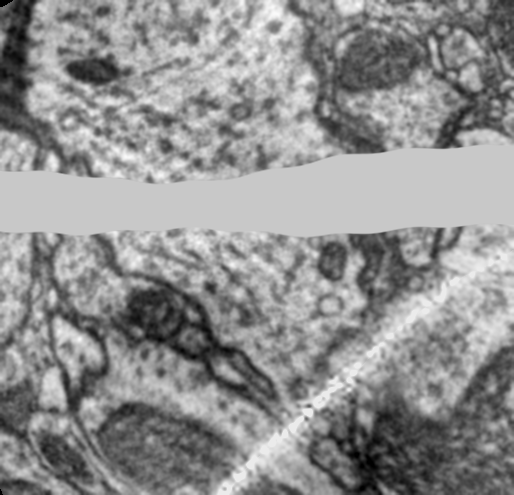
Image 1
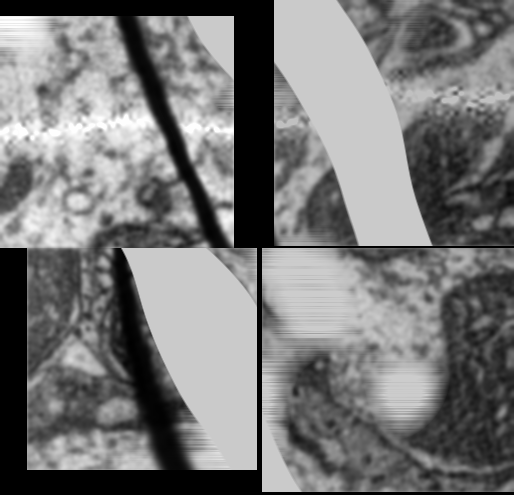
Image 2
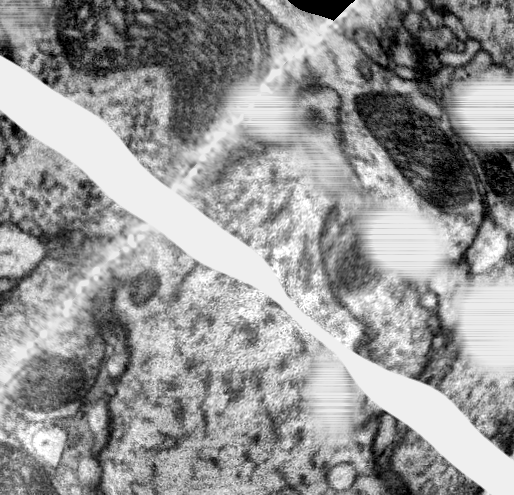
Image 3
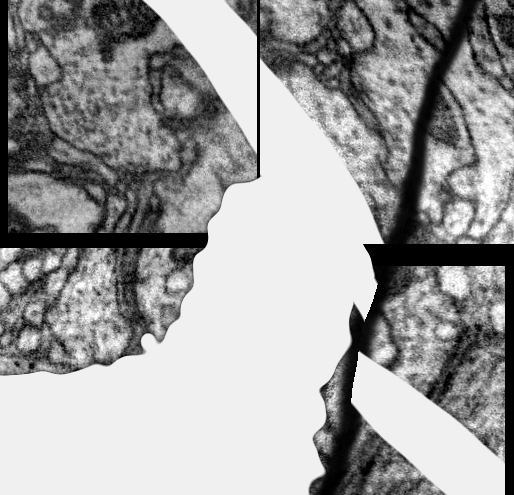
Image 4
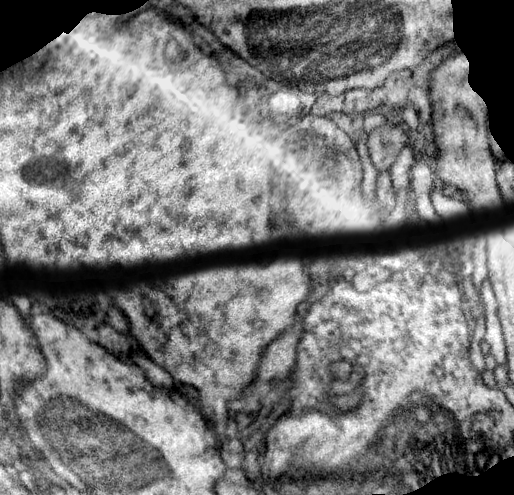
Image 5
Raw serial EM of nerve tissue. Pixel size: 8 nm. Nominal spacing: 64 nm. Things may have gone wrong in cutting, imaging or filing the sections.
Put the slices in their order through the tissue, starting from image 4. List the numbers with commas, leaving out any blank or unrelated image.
4, 5, 1, 3, 2

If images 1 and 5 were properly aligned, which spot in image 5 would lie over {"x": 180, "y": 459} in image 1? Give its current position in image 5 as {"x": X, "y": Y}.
{"x": 107, "y": 451}

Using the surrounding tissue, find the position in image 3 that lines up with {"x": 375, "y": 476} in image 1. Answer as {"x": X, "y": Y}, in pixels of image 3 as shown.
{"x": 253, "y": 32}

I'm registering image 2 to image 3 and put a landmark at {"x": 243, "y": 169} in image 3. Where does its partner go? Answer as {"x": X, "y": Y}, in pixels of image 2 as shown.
{"x": 343, "y": 474}

